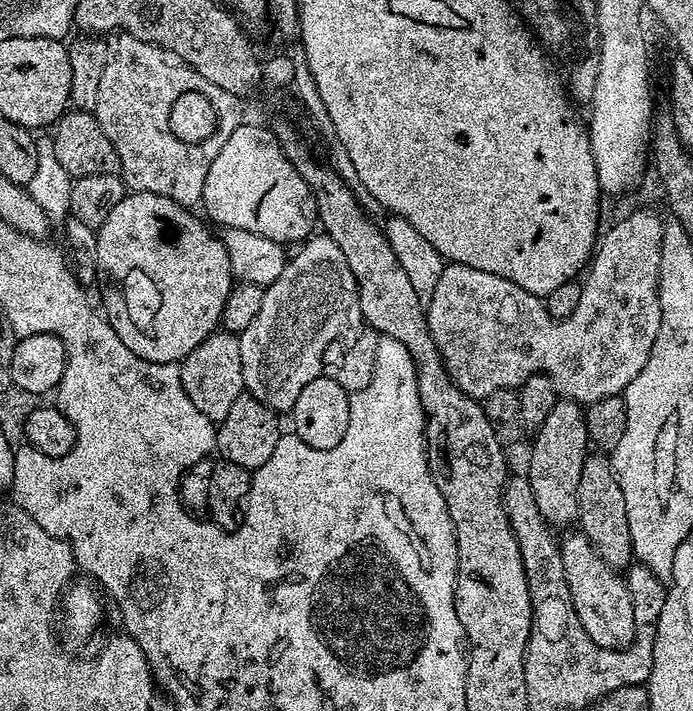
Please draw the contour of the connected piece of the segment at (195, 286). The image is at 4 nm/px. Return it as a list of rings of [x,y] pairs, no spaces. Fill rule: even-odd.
[[[129,191],[122,198],[122,202],[118,202],[118,206],[114,206],[114,210],[110,210],[110,218],[106,218],[106,222],[102,222],[102,226],[96,233],[98,276],[102,282],[104,279],[104,285],[100,288],[100,296],[104,299],[104,308],[102,307],[103,315],[107,317],[110,322],[114,334],[118,334],[118,338],[122,338],[122,346],[126,350],[138,354],[138,358],[142,358],[146,362],[174,364],[184,360],[190,354],[190,350],[194,350],[194,346],[198,346],[207,336],[212,335],[213,332],[221,327],[226,300],[234,287],[230,254],[226,252],[223,239],[221,239],[217,233],[215,236],[215,234],[211,232],[213,229],[209,227],[203,219],[200,221],[199,218],[195,216],[196,214],[193,209],[183,208],[178,202],[174,202],[162,194]]]

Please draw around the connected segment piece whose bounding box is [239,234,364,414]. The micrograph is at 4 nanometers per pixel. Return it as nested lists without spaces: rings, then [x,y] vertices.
[[[313,234],[299,245],[298,251],[300,253],[293,260],[291,257],[285,263],[284,270],[276,281],[264,288],[264,297],[262,298],[262,306],[258,310],[258,318],[254,318],[254,322],[250,322],[250,326],[246,326],[246,330],[239,333],[240,349],[242,350],[242,378],[244,379],[247,395],[255,397],[256,400],[262,402],[277,414],[291,413],[298,394],[302,394],[303,388],[306,387],[306,382],[314,382],[314,378],[318,378],[325,371],[324,355],[327,354],[328,347],[335,340],[342,339],[343,336],[349,335],[348,337],[351,337],[353,334],[359,333],[364,324],[364,315],[362,314],[360,294],[354,278],[354,270],[350,270],[350,262],[346,262],[346,254],[342,254],[342,246],[338,246],[338,242],[334,242],[334,238],[330,238],[327,234]]]

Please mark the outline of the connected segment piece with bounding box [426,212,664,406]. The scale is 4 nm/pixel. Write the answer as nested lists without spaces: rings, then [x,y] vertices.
[[[636,212],[606,232],[599,237],[598,247],[591,257],[578,310],[565,320],[554,319],[541,297],[522,290],[522,286],[514,286],[514,282],[506,278],[498,278],[498,274],[486,274],[486,270],[474,270],[474,266],[465,264],[445,263],[434,298],[426,309],[428,329],[450,378],[467,396],[486,398],[498,390],[516,390],[531,376],[543,374],[552,379],[563,399],[587,406],[602,398],[623,394],[626,386],[638,378],[650,358],[662,322],[658,290],[664,220],[652,212]]]

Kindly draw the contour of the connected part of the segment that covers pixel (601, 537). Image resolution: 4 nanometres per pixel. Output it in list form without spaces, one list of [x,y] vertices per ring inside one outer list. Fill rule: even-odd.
[[[596,452],[584,460],[579,483],[579,510],[578,524],[581,532],[590,538],[591,544],[602,554],[607,564],[617,570],[629,567],[634,553],[630,538],[629,518],[626,517],[626,500],[612,461],[607,455]]]

